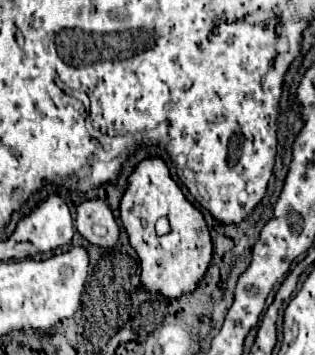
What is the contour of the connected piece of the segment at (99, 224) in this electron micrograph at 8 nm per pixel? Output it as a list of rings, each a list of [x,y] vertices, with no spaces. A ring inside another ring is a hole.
[[[87,200],[77,206],[77,232],[93,246],[115,248],[119,240],[119,224],[105,200]]]

